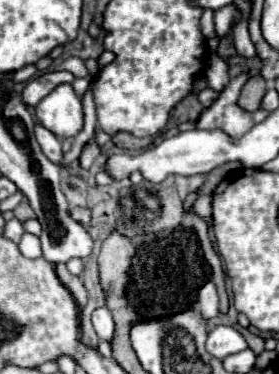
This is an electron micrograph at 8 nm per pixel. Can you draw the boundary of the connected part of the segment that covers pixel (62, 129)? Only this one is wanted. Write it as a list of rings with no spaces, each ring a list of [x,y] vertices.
[[[69,83],[53,89],[35,107],[35,115],[39,123],[59,139],[75,137],[83,129],[83,103]]]

